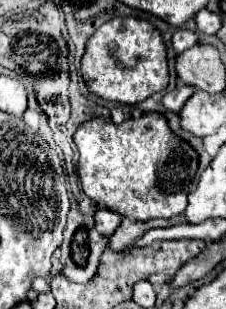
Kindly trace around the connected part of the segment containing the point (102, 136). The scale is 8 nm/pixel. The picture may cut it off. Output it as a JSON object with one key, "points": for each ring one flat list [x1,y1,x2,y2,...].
{"points":[[145,113,139,119,127,119,115,125,111,119,95,117,83,123,75,133,75,143,79,147,79,179,87,197,95,203,127,217,133,221,149,221,155,217,171,219,181,215,187,207,187,193,193,187,193,177,197,175,197,153,189,143,175,137,167,125,167,119,159,113]]}

